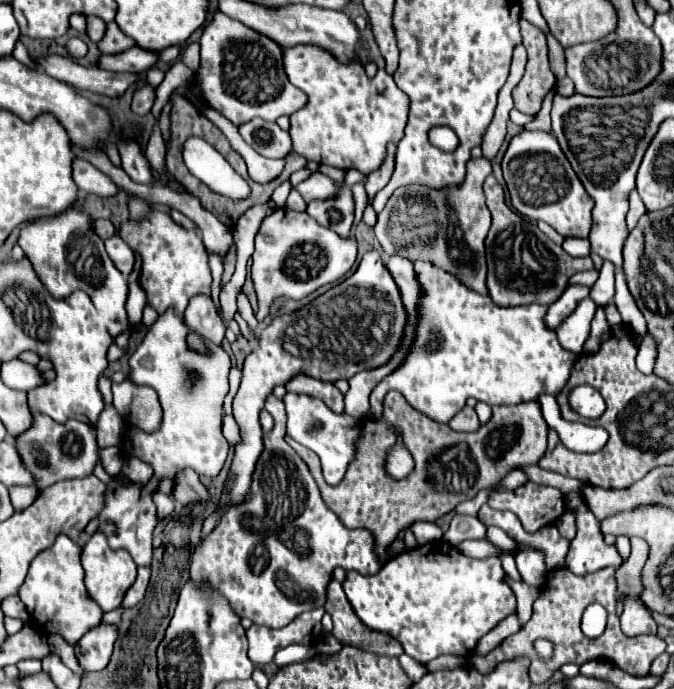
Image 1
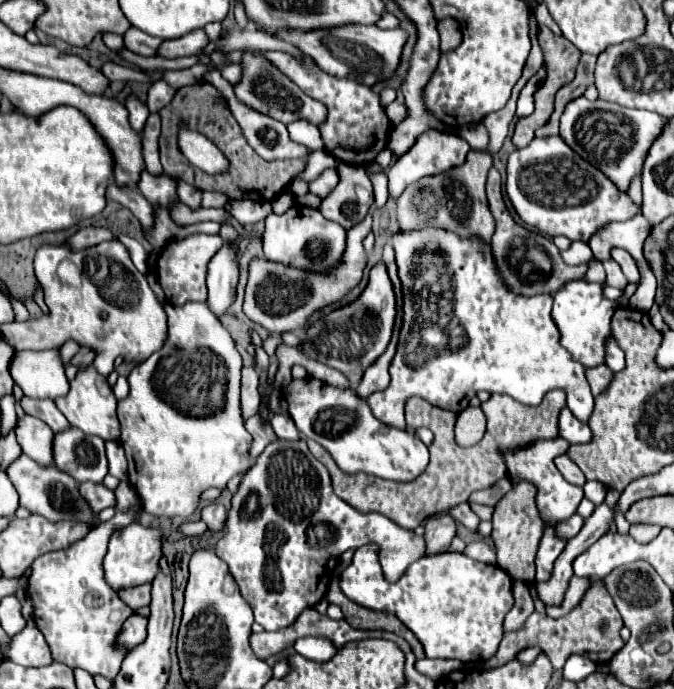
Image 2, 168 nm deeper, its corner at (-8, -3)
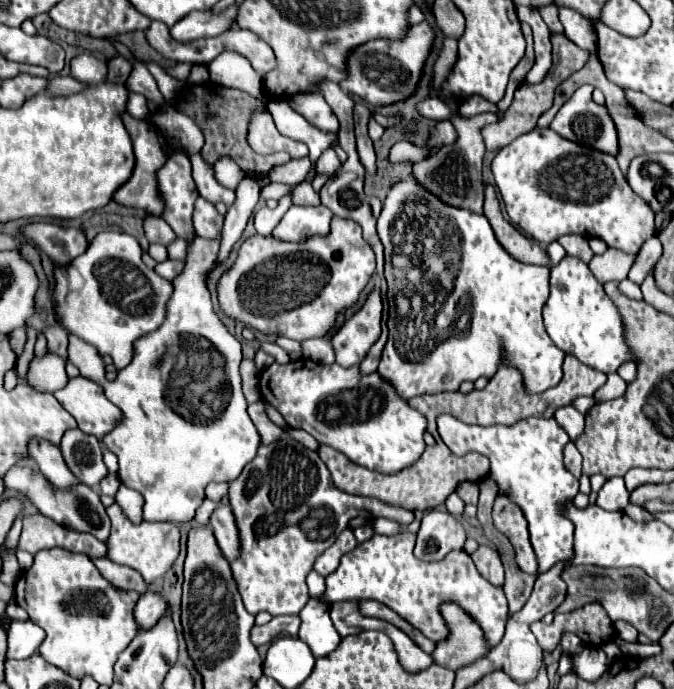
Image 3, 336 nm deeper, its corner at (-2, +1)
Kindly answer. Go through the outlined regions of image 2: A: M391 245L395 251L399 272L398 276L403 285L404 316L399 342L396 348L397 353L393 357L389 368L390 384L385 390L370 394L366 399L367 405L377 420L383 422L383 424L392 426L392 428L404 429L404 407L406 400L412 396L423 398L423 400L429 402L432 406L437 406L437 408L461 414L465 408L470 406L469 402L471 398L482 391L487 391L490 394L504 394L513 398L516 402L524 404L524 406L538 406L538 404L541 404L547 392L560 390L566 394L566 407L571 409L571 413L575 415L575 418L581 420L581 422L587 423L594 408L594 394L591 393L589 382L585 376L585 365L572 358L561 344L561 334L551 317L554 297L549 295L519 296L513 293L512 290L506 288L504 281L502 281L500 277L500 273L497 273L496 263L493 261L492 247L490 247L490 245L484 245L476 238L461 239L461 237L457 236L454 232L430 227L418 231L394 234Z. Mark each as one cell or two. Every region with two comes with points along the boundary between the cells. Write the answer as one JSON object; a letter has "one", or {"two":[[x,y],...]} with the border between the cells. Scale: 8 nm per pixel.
{"A":"one"}

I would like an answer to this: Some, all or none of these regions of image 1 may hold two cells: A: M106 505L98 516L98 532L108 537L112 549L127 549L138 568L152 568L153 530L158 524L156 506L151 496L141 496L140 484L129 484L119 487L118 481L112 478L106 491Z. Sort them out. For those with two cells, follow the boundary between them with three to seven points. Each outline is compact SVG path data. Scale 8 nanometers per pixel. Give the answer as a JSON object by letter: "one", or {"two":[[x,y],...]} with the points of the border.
{"A":"one"}

